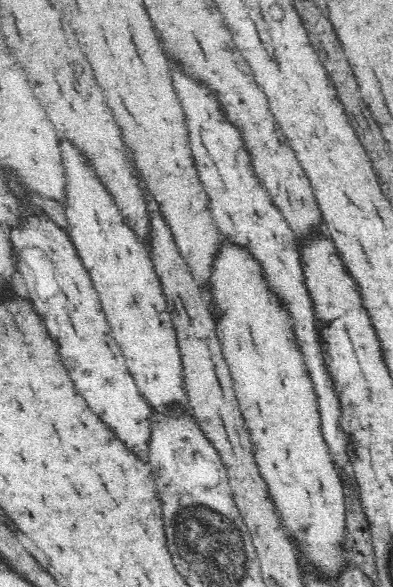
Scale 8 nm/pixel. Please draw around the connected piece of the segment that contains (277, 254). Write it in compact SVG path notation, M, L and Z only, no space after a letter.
M177 66L171 68L175 92L181 92L181 104L189 122L189 138L191 150L195 156L195 166L199 170L199 178L209 194L211 214L217 220L217 228L223 236L231 236L229 240L248 250L260 264L264 279L269 283L270 291L281 300L281 304L291 314L293 332L297 336L297 344L301 348L303 364L311 376L315 394L317 395L318 411L321 414L321 432L325 442L329 444L330 454L339 470L345 468L349 476L349 455L347 455L347 435L341 429L341 405L333 387L333 379L323 361L323 351L319 344L317 330L317 315L313 310L313 299L306 289L305 275L301 268L298 241L281 210L272 202L269 193L253 174L251 158L245 152L241 132L225 120L215 96L197 80L187 78Z

